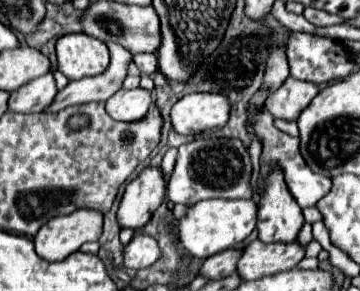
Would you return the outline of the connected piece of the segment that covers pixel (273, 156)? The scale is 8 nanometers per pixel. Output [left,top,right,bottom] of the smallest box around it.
[256,112,332,208]

